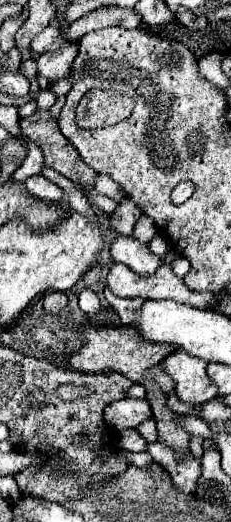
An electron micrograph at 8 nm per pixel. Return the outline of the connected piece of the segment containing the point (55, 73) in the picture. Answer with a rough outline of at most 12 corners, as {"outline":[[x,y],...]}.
{"outline":[[66,43],[36,59],[50,83],[68,77],[78,47]]}

